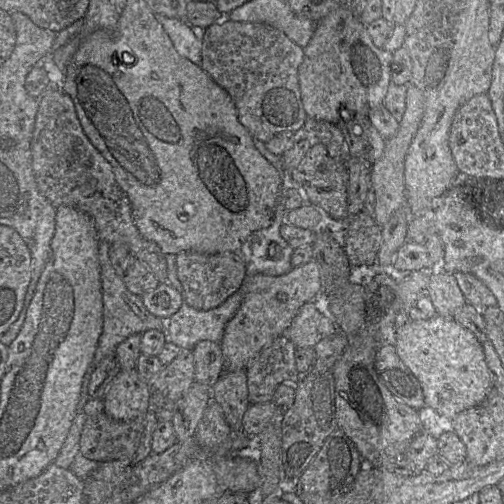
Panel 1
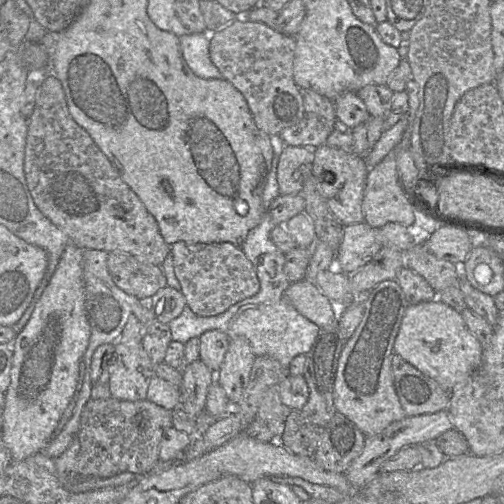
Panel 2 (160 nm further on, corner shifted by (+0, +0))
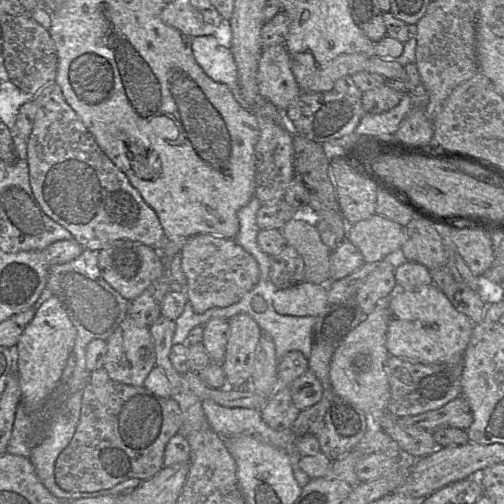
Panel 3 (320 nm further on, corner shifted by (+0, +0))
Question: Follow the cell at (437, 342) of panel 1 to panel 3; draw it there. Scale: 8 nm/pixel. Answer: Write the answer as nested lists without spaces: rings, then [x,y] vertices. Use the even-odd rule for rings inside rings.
[[[429,284],[411,291],[397,289],[390,297],[390,316],[387,333],[390,355],[425,364],[462,362],[474,324],[436,286]]]

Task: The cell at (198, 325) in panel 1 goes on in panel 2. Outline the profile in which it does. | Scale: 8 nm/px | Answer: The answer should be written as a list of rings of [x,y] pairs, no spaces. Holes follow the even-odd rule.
[[[272,167],[267,176],[262,192],[262,201],[266,208],[260,223],[251,229],[245,238],[241,249],[252,263],[257,274],[259,291],[229,307],[225,312],[203,317],[196,315],[186,304],[182,313],[168,325],[173,341],[185,344],[193,337],[199,337],[206,331],[219,330],[231,339],[236,336],[245,337],[256,356],[275,358],[287,369],[292,359],[299,354],[307,354],[319,332],[319,327],[301,315],[296,308],[284,297],[284,292],[291,284],[284,273],[285,253],[277,248],[270,237],[271,230],[276,225],[267,208],[279,192],[277,168]]]

